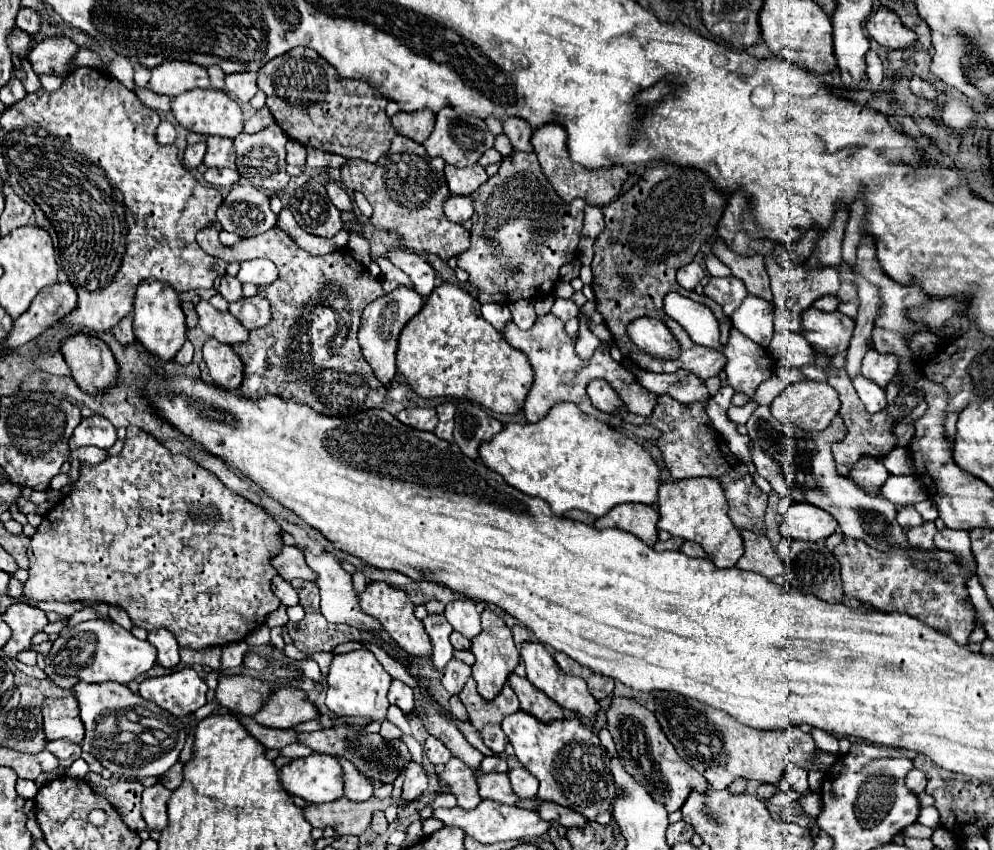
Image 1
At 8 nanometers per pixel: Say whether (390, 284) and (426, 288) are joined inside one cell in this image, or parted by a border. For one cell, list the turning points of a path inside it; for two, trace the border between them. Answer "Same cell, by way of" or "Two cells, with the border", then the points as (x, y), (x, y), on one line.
Two cells, with the border (388, 258), (395, 266), (397, 266), (399, 270), (402, 270), (403, 272), (405, 272), (405, 274), (407, 274), (407, 276), (413, 281), (414, 287)

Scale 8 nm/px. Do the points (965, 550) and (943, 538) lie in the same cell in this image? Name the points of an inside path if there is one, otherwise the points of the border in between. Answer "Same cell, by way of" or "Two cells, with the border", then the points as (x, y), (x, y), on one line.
Same cell, by way of (953, 546)

